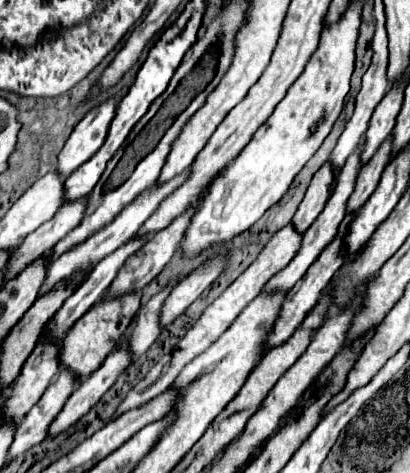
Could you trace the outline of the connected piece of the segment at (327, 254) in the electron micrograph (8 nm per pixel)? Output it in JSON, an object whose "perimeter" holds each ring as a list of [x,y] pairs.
{"perimeter":[[[353,214],[345,216],[345,220],[339,226],[339,236],[333,240],[333,244],[329,244],[323,250],[323,254],[311,264],[311,268],[307,270],[307,274],[285,296],[285,308],[281,308],[281,320],[277,320],[277,324],[273,324],[273,336],[269,336],[269,348],[277,348],[277,344],[285,344],[285,340],[289,340],[289,336],[293,336],[293,328],[297,328],[297,324],[301,324],[301,320],[305,320],[305,312],[309,312],[309,308],[313,308],[313,302],[317,302],[317,296],[321,296],[321,292],[327,288],[329,280],[335,276],[335,272],[345,262],[345,258],[341,256],[341,248],[343,248],[345,230],[347,230],[347,226],[349,226],[351,220],[353,220]]]}

